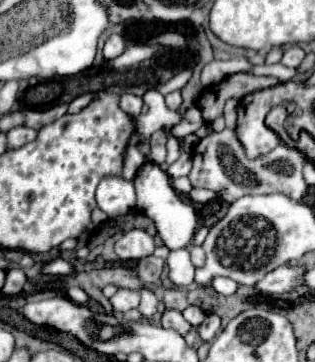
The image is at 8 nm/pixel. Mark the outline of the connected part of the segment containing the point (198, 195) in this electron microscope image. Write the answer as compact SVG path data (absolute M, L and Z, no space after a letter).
M193 188L193 190L189 192L189 198L191 198L193 202L201 202L201 204L213 200L215 196L217 196L215 192L211 192L211 190L203 190L203 188Z

